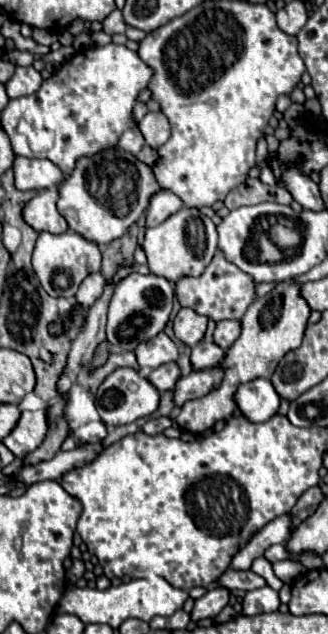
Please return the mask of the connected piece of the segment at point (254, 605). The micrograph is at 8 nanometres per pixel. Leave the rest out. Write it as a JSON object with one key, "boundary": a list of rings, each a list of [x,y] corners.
{"boundary":[[[261,587],[249,591],[243,599],[243,615],[259,615],[259,613],[273,613],[279,609],[279,593],[271,587]]]}

